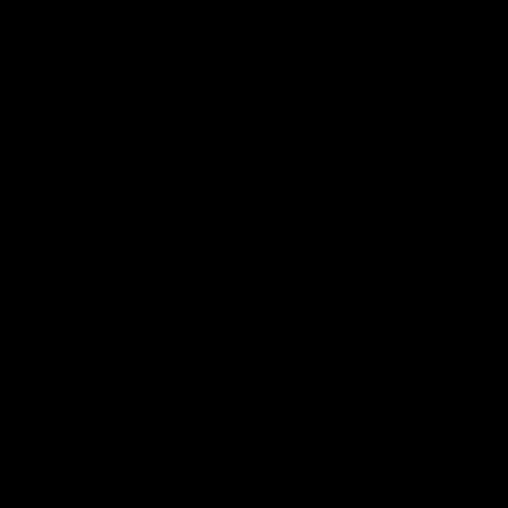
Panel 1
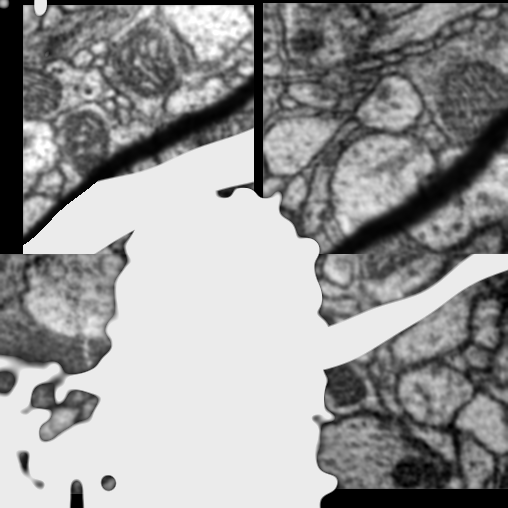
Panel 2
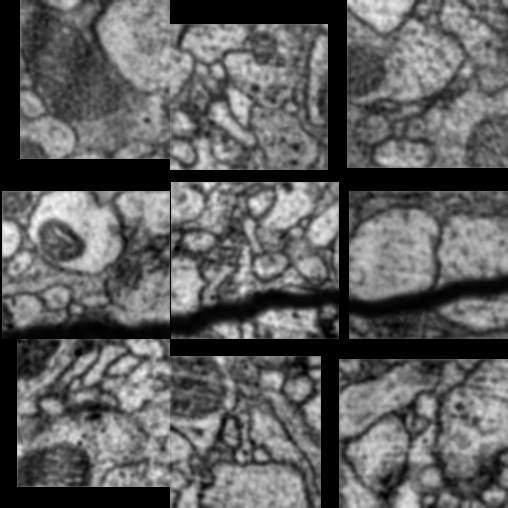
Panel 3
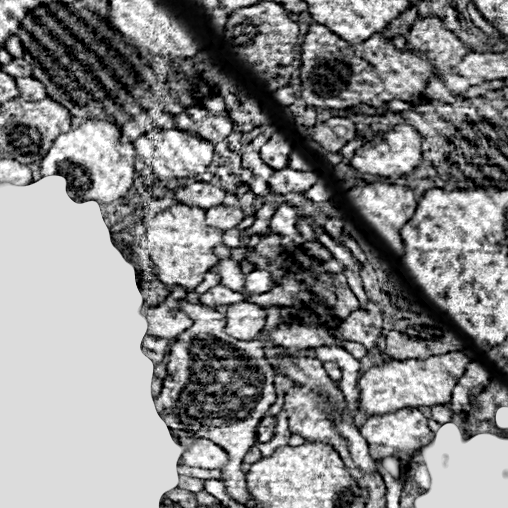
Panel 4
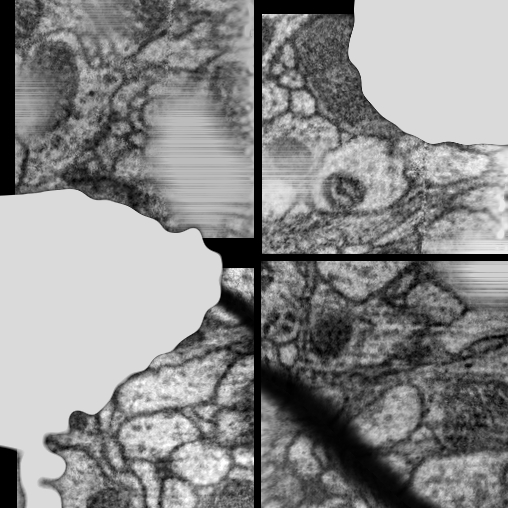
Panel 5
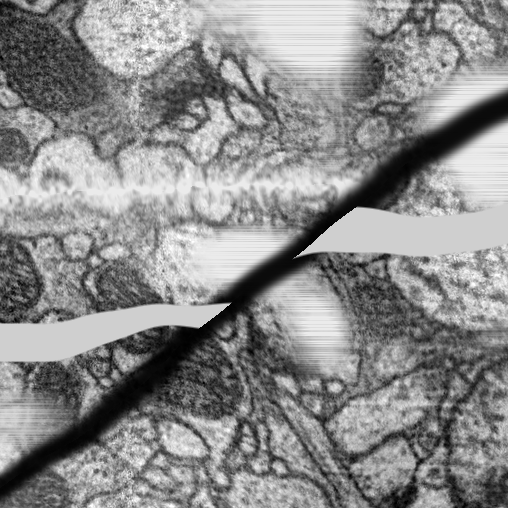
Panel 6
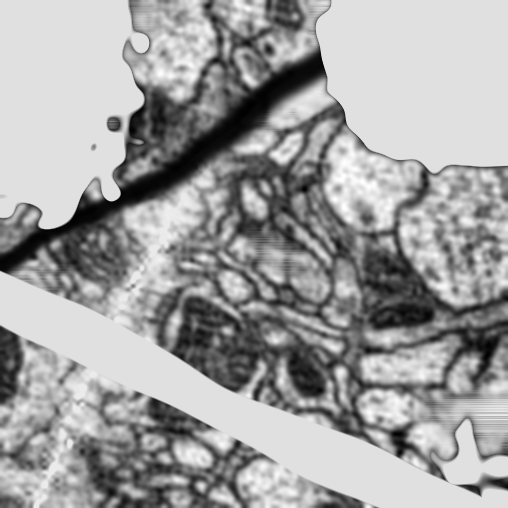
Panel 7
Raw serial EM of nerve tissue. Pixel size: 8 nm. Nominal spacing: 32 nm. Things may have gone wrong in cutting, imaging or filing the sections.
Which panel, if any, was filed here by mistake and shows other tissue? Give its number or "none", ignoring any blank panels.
none

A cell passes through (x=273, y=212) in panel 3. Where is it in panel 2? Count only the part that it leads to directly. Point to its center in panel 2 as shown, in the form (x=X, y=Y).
(x=289, y=146)

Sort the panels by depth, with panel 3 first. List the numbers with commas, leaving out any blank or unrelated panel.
3, 6, 4, 5, 7, 2

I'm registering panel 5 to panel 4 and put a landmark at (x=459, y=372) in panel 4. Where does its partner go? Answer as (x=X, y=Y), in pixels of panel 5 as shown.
(x=221, y=368)

